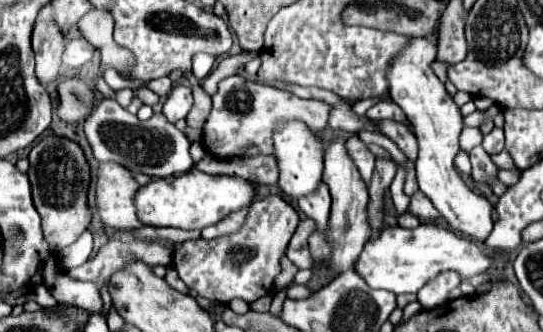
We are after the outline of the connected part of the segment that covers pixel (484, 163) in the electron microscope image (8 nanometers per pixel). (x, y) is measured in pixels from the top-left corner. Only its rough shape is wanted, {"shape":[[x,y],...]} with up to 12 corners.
{"shape":[[482,146],[470,150],[472,178],[490,184],[496,196],[506,192],[499,169]]}

